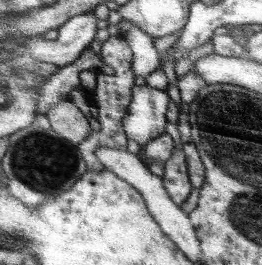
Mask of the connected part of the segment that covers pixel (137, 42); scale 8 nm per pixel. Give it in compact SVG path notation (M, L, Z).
M123 19L118 24L121 28L120 35L125 37L133 52L131 69L134 75L146 78L160 69L160 53L151 36L131 21Z

